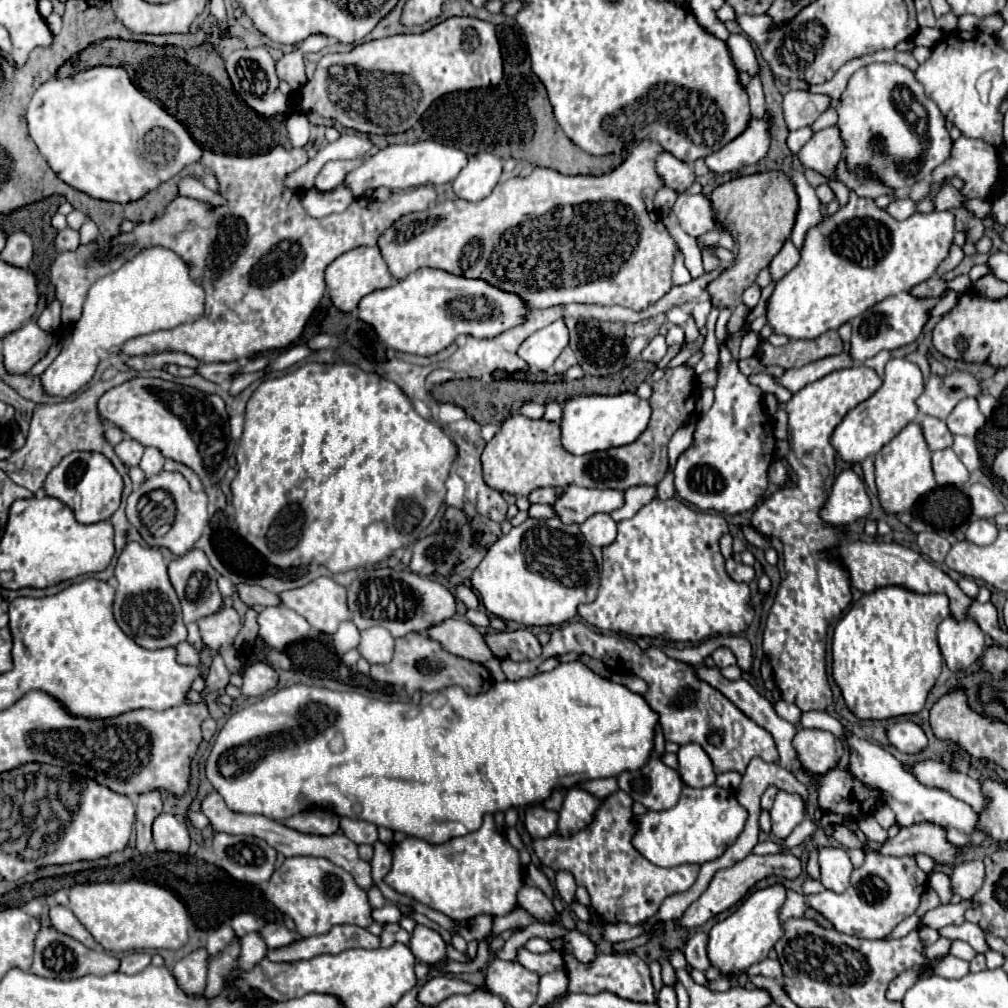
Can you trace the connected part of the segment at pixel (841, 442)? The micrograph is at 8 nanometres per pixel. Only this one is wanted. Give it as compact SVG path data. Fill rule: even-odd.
M892 358L886 364L886 374L882 386L872 394L868 400L852 408L840 426L832 434L832 446L836 448L838 456L850 464L862 462L868 456L874 456L884 444L888 444L902 428L918 416L916 398L924 392L924 378L920 368L906 360L906 358Z

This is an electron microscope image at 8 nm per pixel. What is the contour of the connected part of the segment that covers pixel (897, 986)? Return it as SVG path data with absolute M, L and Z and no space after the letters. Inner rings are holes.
M915 966L904 972L904 974L900 974L898 978L894 978L894 980L890 982L890 986L888 986L886 996L888 996L890 1000L902 1000L902 998L904 998L904 992L914 984L914 980L916 980L916 976L919 975L921 970L922 966Z

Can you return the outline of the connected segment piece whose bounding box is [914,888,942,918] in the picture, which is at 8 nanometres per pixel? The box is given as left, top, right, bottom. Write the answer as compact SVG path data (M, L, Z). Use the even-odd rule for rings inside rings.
M926 890L924 892L924 896L922 896L922 902L920 902L920 906L918 906L918 910L914 912L914 918L922 918L926 912L930 912L930 910L934 910L934 908L938 908L942 902L940 902L940 896L934 892L934 890Z

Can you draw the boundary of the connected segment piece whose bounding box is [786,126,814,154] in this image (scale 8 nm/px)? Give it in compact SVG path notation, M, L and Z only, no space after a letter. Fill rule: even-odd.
M806 126L806 128L800 128L800 130L794 130L794 132L790 132L790 136L788 136L788 148L796 154L808 140L810 140L810 136L812 136L814 132L812 132L812 128L810 126Z

